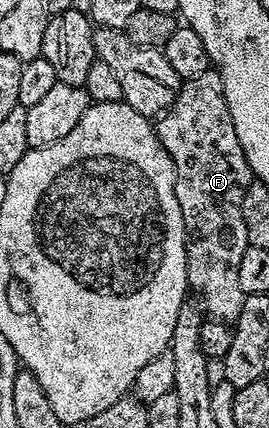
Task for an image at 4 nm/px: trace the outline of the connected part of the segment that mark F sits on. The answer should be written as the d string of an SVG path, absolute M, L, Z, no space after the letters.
M212 67L201 75L186 78L180 84L175 101L159 114L154 127L161 147L165 147L166 157L175 168L175 194L187 236L187 288L199 296L198 304L210 320L212 317L212 322L234 323L237 315L241 315L241 303L245 296L237 270L241 267L241 255L245 255L248 246L245 223L241 219L241 199L245 199L245 191L251 185L253 174L245 159L245 151L241 151L241 139L237 139L235 124L225 103L221 75L217 70Z

